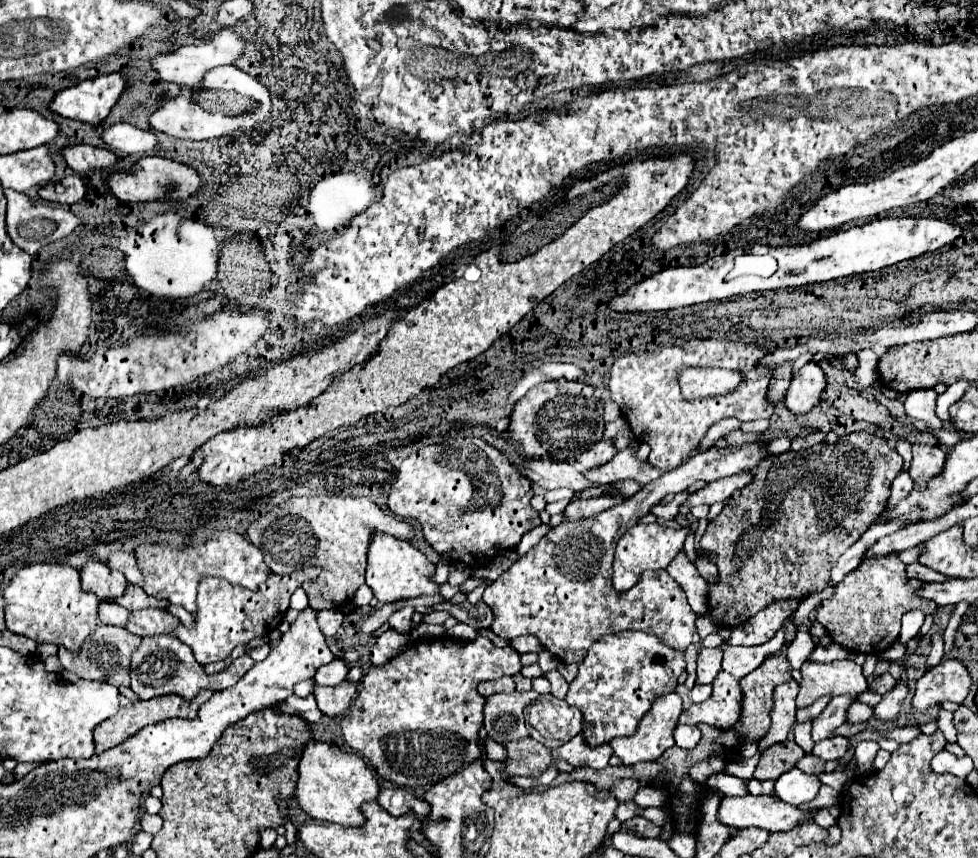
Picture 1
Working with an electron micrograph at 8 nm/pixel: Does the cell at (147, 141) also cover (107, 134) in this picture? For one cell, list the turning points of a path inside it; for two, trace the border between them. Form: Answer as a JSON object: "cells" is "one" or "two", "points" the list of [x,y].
{"cells":"one","points":[[127,134]]}

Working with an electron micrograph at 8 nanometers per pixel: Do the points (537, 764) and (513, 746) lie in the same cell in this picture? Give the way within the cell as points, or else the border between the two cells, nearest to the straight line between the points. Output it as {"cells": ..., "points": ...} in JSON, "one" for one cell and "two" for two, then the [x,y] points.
{"cells":"one","points":[[523,759]]}

